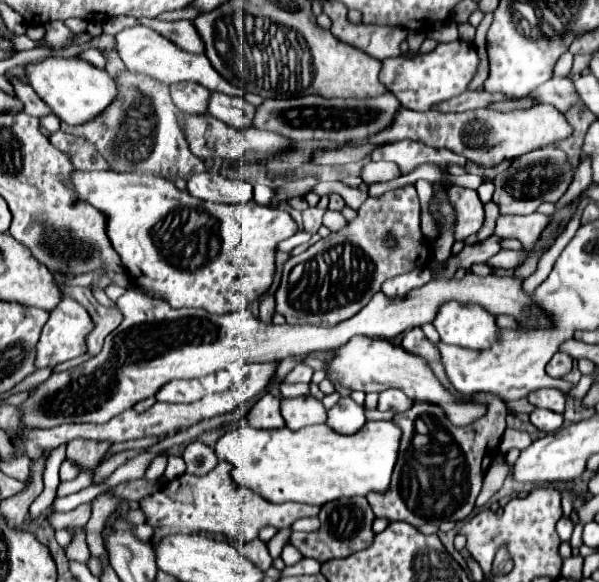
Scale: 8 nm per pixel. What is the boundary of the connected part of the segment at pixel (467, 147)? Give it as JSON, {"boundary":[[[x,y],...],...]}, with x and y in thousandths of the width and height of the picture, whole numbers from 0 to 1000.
{"boundary":[[[893,180],[876,191],[846,191],[846,194],[823,187],[796,187],[776,194],[726,194],[726,191],[696,194],[669,184],[656,215],[636,225],[633,232],[626,232],[623,246],[686,239],[726,256],[733,253],[753,256],[756,263],[773,266],[783,277],[806,287],[826,287],[836,277],[850,277],[890,256],[933,246],[947,239],[953,229],[957,218],[947,211],[943,198],[937,198],[927,184],[917,180]]]}

